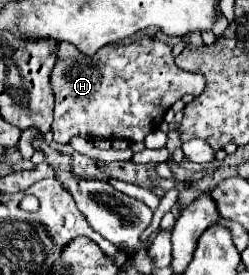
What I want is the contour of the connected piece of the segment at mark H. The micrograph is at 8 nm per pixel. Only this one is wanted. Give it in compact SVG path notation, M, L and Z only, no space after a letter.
M143 37L129 45L107 45L99 49L95 55L87 57L79 53L69 43L57 43L57 61L51 71L51 89L55 97L55 121L53 121L53 139L57 143L69 143L73 137L83 137L93 141L97 137L103 139L125 139L125 141L143 141L149 133L153 133L163 121L163 113L179 101L183 95L193 93L201 95L205 87L203 75L179 69L173 61L171 47L151 37Z

